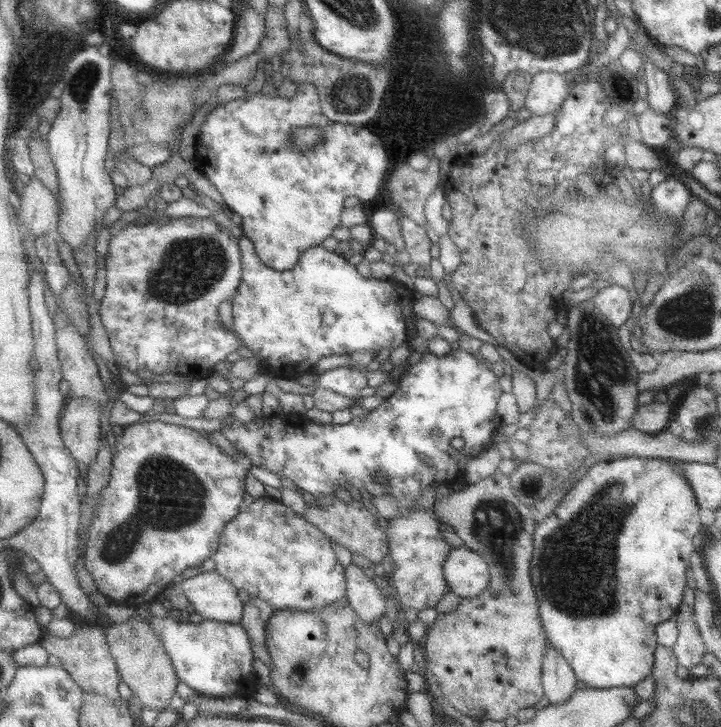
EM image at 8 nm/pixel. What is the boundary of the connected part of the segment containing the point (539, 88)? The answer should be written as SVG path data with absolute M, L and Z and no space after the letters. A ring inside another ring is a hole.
M555 72L538 73L533 77L529 91L525 97L525 107L533 116L546 116L547 114L552 114L567 100L572 85L572 82L568 82L565 79L564 74L556 74Z

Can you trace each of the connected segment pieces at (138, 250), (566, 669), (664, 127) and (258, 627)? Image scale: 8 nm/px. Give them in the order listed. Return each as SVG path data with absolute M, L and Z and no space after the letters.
M165 213L153 214L153 221L146 225L131 222L111 238L107 256L109 287L101 315L120 366L134 371L148 368L162 377L179 373L208 380L217 372L218 362L228 360L232 352L237 352L241 347L239 336L224 325L218 306L226 300L234 302L244 278L239 240L222 231L214 216L173 218Z
M548 642L543 661L543 689L550 705L570 700L578 686L578 679L567 660Z
M651 108L637 116L641 141L646 146L663 147L671 136L675 135L673 119L670 115L660 114Z
M251 596L245 604L245 615L242 623L251 634L254 644L267 646L268 623L274 613L276 613L274 605L260 597Z

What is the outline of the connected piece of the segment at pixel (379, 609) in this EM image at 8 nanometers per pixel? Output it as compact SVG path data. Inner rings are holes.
M358 564L347 566L347 577L351 605L367 623L377 623L388 610L383 588Z

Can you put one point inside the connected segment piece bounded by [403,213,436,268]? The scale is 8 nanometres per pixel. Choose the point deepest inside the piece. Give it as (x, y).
(419, 243)

